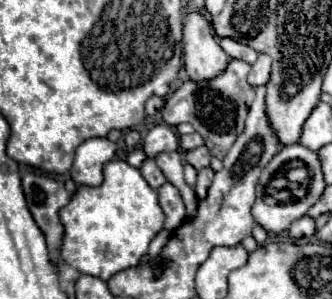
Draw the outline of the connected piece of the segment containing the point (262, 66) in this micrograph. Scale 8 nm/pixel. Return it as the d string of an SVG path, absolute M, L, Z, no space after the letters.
M258 55L256 63L252 65L250 75L248 75L248 81L250 81L252 87L258 87L258 85L266 85L268 83L270 63L272 63L272 59L268 55Z

